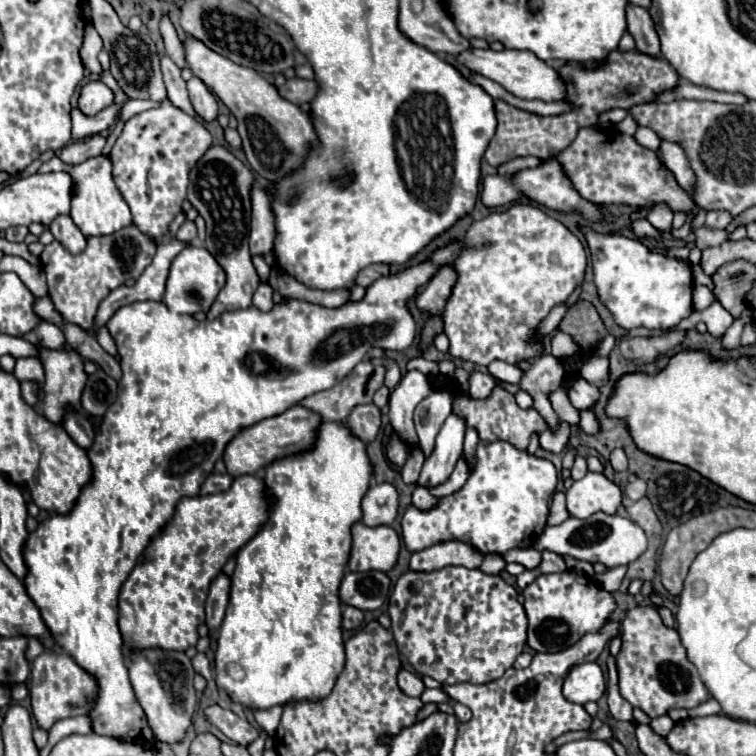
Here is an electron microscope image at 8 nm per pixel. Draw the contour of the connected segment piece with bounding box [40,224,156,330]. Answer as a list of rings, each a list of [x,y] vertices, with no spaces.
[[[132,224],[118,234],[88,238],[88,246],[82,254],[72,256],[60,242],[50,242],[40,254],[40,266],[48,278],[48,296],[54,310],[64,322],[76,324],[88,330],[94,322],[98,304],[126,280],[138,278],[152,262],[156,246],[150,246],[150,238],[142,238],[142,232]]]

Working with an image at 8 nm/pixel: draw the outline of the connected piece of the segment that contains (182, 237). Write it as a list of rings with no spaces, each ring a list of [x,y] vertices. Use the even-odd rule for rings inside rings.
[[[186,220],[186,222],[180,226],[180,230],[176,232],[174,238],[180,240],[180,242],[186,242],[186,244],[194,242],[194,240],[196,240],[196,224],[194,224],[192,220]]]

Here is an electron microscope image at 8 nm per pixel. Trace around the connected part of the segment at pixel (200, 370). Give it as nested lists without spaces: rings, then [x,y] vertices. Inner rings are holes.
[[[454,242],[442,250],[436,250],[432,260],[424,262],[424,264],[418,264],[418,266],[412,266],[400,274],[390,274],[390,278],[380,278],[378,282],[374,282],[374,286],[368,288],[366,292],[366,298],[362,302],[358,302],[358,306],[350,306],[344,304],[336,310],[330,310],[330,308],[322,308],[322,306],[316,306],[316,304],[310,304],[310,302],[300,302],[300,300],[292,300],[292,298],[286,298],[286,304],[276,304],[270,312],[260,312],[258,308],[250,306],[246,310],[236,310],[236,312],[226,312],[222,314],[220,318],[216,320],[204,320],[204,322],[198,322],[196,318],[192,316],[186,316],[186,314],[172,314],[164,302],[134,302],[130,306],[122,306],[108,322],[108,330],[118,346],[118,354],[120,354],[120,364],[122,364],[122,380],[118,384],[118,398],[116,402],[108,408],[108,412],[104,414],[104,422],[98,426],[96,430],[96,438],[94,438],[94,446],[88,450],[88,458],[94,466],[94,480],[82,490],[80,498],[78,498],[78,504],[74,504],[72,512],[66,514],[66,516],[60,516],[60,514],[52,514],[48,516],[46,520],[40,522],[38,530],[32,532],[28,536],[28,542],[26,542],[26,548],[24,548],[24,560],[26,560],[26,566],[30,568],[26,578],[24,578],[24,586],[26,586],[26,592],[28,596],[32,598],[32,602],[38,606],[40,614],[42,614],[42,620],[44,624],[48,626],[56,646],[60,646],[66,654],[70,654],[76,664],[86,670],[94,680],[96,680],[96,686],[98,686],[98,694],[94,698],[94,706],[90,708],[88,716],[90,716],[90,724],[92,724],[92,730],[94,734],[100,734],[100,736],[108,736],[108,738],[118,738],[118,740],[124,740],[124,742],[130,742],[130,744],[136,744],[136,746],[144,746],[144,748],[154,748],[156,744],[156,738],[152,736],[150,732],[150,726],[146,722],[146,714],[142,710],[142,706],[138,704],[136,696],[134,696],[134,688],[128,680],[128,666],[126,666],[126,658],[124,658],[124,652],[122,652],[122,634],[120,634],[120,628],[118,628],[118,594],[120,594],[120,586],[122,582],[128,578],[130,570],[136,566],[138,558],[142,556],[142,552],[146,550],[146,546],[150,544],[150,540],[162,530],[162,526],[174,516],[174,510],[176,510],[176,504],[180,502],[182,496],[198,496],[198,486],[202,484],[200,482],[200,466],[204,470],[204,474],[210,474],[214,470],[214,462],[222,458],[224,454],[224,448],[226,444],[238,434],[242,432],[244,428],[250,428],[254,424],[258,424],[260,420],[264,418],[272,418],[272,416],[278,416],[282,412],[286,412],[288,408],[300,404],[304,398],[316,394],[316,392],[322,392],[322,390],[328,390],[332,388],[336,382],[340,382],[346,374],[350,374],[350,370],[364,360],[366,352],[372,348],[372,346],[378,346],[382,350],[406,350],[414,336],[416,336],[416,324],[406,308],[406,300],[412,298],[418,290],[418,286],[426,284],[432,274],[436,272],[438,266],[444,266],[444,264],[452,264],[454,258],[460,254],[460,248],[462,248],[462,242]],[[336,334],[348,334],[348,340],[346,342],[330,342],[332,336]]]

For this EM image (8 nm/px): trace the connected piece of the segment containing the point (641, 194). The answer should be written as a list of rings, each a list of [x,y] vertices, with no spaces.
[[[586,128],[580,130],[576,140],[556,158],[564,166],[574,188],[590,202],[624,204],[632,208],[652,208],[656,204],[666,204],[672,212],[694,216],[700,212],[688,192],[678,186],[674,174],[664,166],[656,152],[640,146],[632,136],[614,130],[608,134],[604,130]]]

